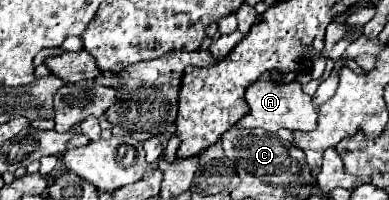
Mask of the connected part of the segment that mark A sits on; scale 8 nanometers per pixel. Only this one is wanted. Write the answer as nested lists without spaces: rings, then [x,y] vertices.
[[[264,72],[258,82],[246,88],[246,102],[250,112],[236,124],[238,128],[264,128],[268,132],[276,132],[278,128],[288,130],[314,130],[318,120],[318,106],[314,104],[314,96],[302,92],[298,80],[292,82],[278,82],[270,78],[270,72]]]

